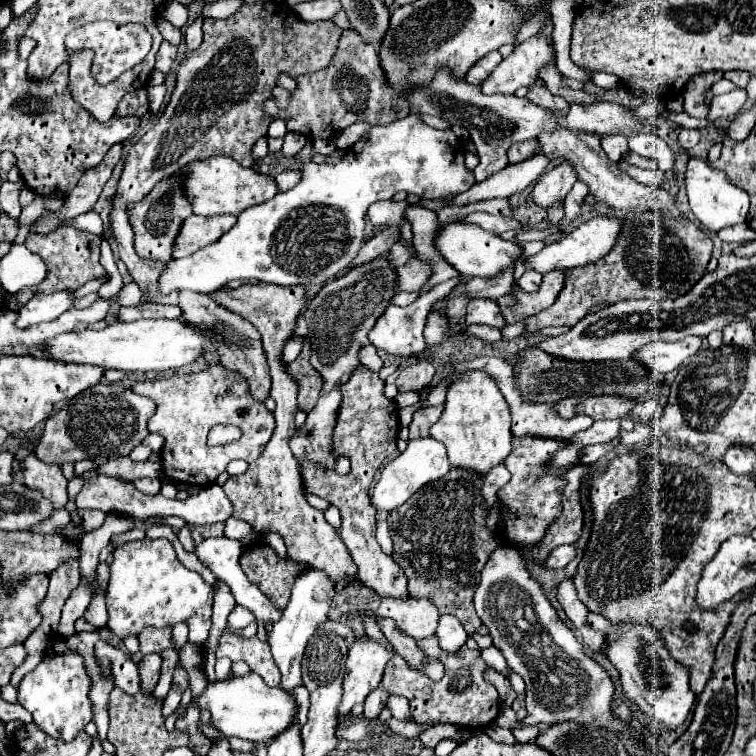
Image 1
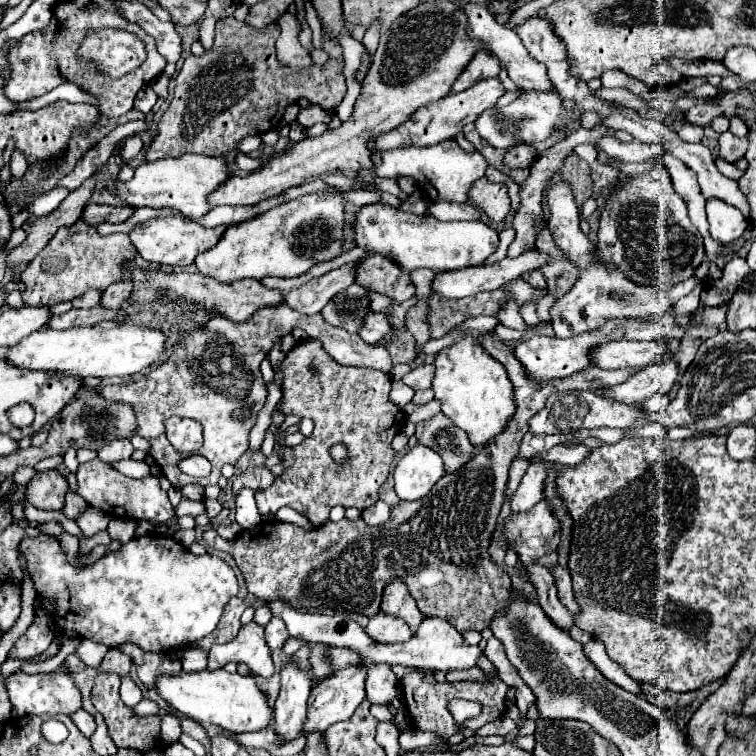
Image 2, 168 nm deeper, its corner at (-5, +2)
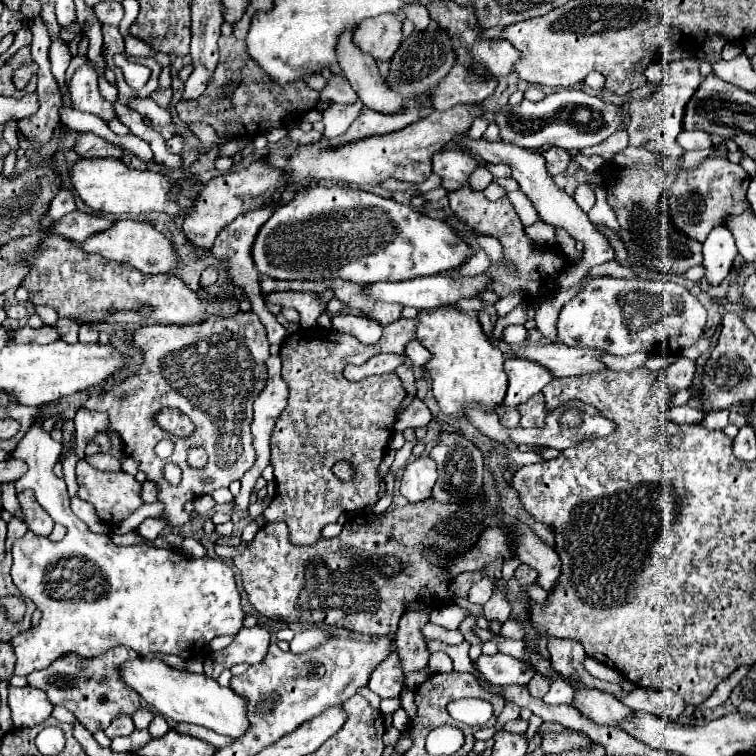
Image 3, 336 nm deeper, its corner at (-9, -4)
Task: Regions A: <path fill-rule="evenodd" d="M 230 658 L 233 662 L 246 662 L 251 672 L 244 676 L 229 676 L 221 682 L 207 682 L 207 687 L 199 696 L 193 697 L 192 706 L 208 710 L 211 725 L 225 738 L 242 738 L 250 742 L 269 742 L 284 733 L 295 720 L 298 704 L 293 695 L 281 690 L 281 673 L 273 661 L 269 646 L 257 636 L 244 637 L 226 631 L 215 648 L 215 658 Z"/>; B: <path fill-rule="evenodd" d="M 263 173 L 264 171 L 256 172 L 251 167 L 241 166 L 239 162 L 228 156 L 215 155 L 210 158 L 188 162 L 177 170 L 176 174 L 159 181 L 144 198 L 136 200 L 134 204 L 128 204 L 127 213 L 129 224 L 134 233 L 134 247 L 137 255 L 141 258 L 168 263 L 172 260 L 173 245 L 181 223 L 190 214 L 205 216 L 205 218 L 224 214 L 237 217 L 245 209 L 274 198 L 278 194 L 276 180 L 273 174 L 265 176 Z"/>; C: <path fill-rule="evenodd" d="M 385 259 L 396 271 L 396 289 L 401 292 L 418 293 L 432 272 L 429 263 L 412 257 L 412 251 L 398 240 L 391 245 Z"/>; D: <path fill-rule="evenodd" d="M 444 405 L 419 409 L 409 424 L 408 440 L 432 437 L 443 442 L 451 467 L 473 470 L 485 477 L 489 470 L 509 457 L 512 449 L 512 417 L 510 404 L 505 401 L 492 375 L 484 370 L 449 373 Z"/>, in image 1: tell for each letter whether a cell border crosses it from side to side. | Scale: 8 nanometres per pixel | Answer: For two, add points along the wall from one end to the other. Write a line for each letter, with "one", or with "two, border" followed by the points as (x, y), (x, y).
A: two, border (251, 671), (269, 685), (279, 687)
B: two, border (173, 175), (179, 180), (180, 189), (190, 204), (192, 213)
C: one
D: two, border (444, 405), (441, 415), (429, 429), (431, 436)

